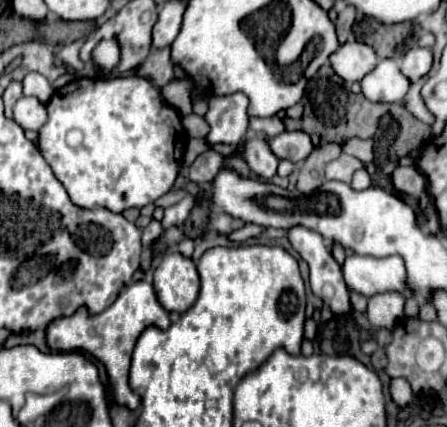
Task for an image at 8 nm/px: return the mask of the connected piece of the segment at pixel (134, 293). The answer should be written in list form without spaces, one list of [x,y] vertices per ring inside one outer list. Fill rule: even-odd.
[[[138,280],[128,284],[118,298],[114,300],[112,306],[108,306],[100,314],[88,314],[84,306],[80,306],[72,316],[62,316],[58,320],[52,320],[46,326],[46,344],[52,350],[86,350],[94,358],[98,358],[108,372],[112,390],[114,390],[114,400],[122,406],[128,406],[130,410],[140,406],[140,396],[134,394],[128,386],[128,370],[130,370],[130,358],[134,350],[134,342],[142,334],[144,328],[148,326],[158,326],[166,330],[170,326],[170,314],[160,306],[156,292],[150,282]]]

